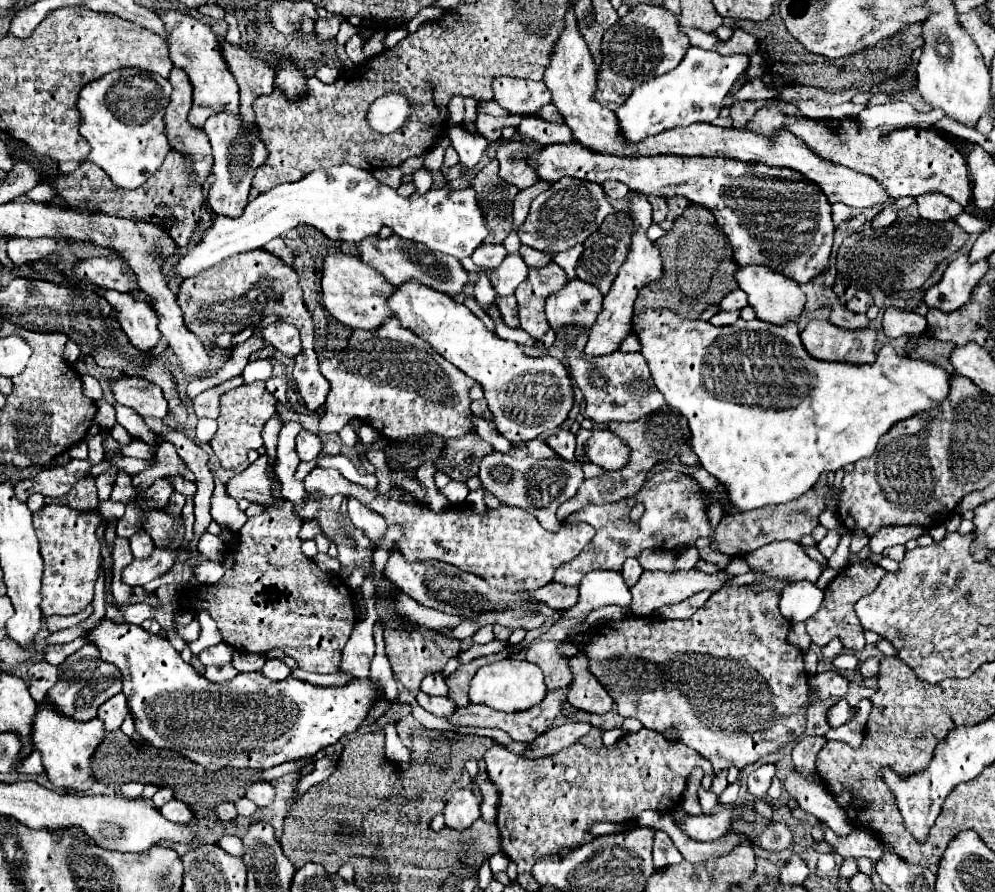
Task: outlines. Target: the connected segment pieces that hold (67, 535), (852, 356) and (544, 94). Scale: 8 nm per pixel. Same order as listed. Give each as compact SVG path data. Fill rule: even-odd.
M51 504L33 512L33 526L37 530L41 556L45 562L41 588L41 608L45 616L79 614L93 600L93 590L101 566L101 544L97 540L99 524L99 512L81 512L59 504Z
M811 320L801 332L805 350L815 360L873 364L875 362L875 330L841 330L825 320Z
M495 78L493 80L495 102L507 108L511 114L533 114L543 104L551 102L551 92L545 82L521 80L521 78Z

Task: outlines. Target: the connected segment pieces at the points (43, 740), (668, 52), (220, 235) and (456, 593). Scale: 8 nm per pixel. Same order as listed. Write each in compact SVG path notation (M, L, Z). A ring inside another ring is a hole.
M47 706L37 710L35 724L33 724L33 744L35 750L41 752L43 768L47 778L57 786L65 790L75 790L75 792L89 792L95 776L91 770L91 756L95 748L103 742L105 738L105 728L99 718L89 720L89 722L77 722L73 718L61 716L53 706Z
M635 6L629 10L625 18L621 18L611 30L605 32L601 42L603 64L597 74L597 92L595 100L609 108L617 110L633 92L637 84L653 76L661 76L673 70L685 56L689 48L689 40L679 32L677 16L671 14L665 6Z
M343 164L327 170L315 170L299 182L279 184L269 192L259 194L245 206L245 212L239 218L217 216L213 226L205 230L203 240L195 244L191 252L173 268L175 276L189 278L233 254L263 248L269 240L283 236L287 230L297 228L299 224L315 226L327 238L347 242L359 242L367 236L379 234L379 230L387 226L393 234L405 240L425 244L435 252L443 252L459 260L471 256L489 234L473 188L453 190L451 186L445 186L441 190L429 190L425 194L403 198L393 188L381 184L371 172Z
M391 550L389 562L385 566L385 574L407 596L417 600L419 604L435 608L445 614L465 616L465 618L473 620L477 626L501 624L509 630L515 630L515 628L531 630L531 628L539 628L555 612L547 604L531 600L529 592L509 592L509 590L491 588L479 576L461 572L459 568L455 568L451 564L449 566L441 566L441 562L413 562L411 564L397 550Z

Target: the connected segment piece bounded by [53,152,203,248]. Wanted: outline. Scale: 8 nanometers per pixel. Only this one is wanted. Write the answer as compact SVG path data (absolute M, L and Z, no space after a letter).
M169 152L169 156L165 156L161 168L157 170L157 176L153 180L147 180L141 188L137 190L123 190L117 188L109 176L105 176L105 172L101 168L97 168L95 164L81 164L73 174L61 174L53 188L59 192L59 196L75 206L75 204L89 204L89 206L97 206L103 214L109 216L119 216L119 218L129 218L135 222L153 222L163 226L169 236L183 248L189 244L195 228L201 222L201 206L203 206L203 198L201 198L201 188L189 188L189 158L181 156L179 152Z

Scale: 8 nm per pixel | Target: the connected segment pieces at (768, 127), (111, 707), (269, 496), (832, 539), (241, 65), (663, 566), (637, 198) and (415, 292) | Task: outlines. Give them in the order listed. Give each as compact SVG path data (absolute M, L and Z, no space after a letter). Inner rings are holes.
M767 104L757 110L757 114L745 124L745 130L753 130L755 134L773 140L779 132L791 132L799 140L807 144L811 152L817 156L863 172L889 190L893 198L899 196L919 196L927 192L945 194L961 206L967 206L971 200L971 180L967 170L965 156L957 150L953 142L949 142L935 128L919 130L919 128L903 128L891 134L881 134L879 128L863 128L855 118L837 118L837 120L809 120L809 118L789 118L781 112L779 104ZM875 136L875 138L873 138ZM881 136L881 138L877 138Z
M123 692L113 696L113 700L107 700L99 708L99 718L103 720L103 724L105 724L105 728L109 732L111 730L119 730L127 714L129 714L129 708L127 708L127 700L125 700Z
M261 454L249 468L245 468L243 472L239 472L235 478L229 480L227 494L237 502L245 498L249 502L257 502L263 506L283 504L285 498L273 494L273 486L269 478L269 474L273 472L273 466L275 462L271 462L267 454Z
M843 526L839 528L839 530L831 530L831 532L827 532L827 536L817 544L817 550L825 556L825 558L829 558L833 552L835 552L835 548L837 548L837 542L839 542L839 538L841 538L841 534L843 534Z
M217 36L221 44L221 54L225 56L225 64L229 66L229 72L233 74L239 92L241 92L241 120L249 126L255 124L253 116L253 100L263 94L273 92L273 68L267 66L263 60L251 58L245 50L229 44L225 36Z
M645 550L637 556L639 564L643 570L675 570L675 554L667 552L667 550Z
M629 194L629 216L631 222L635 226L633 234L631 234L631 248L627 254L627 260L623 262L623 266L617 272L617 278L609 290L609 294L603 300L603 308L595 320L595 324L589 330L589 342L585 346L585 356L603 356L603 354L611 354L615 350L619 350L621 342L631 334L631 316L633 316L633 304L637 300L639 290L645 284L651 284L653 280L659 280L663 276L663 262L661 262L661 254L659 248L647 238L647 228L653 222L653 208L647 202L645 194Z
M407 280L407 284L397 286L397 292L389 298L389 308L405 328L429 340L435 352L481 384L493 422L511 444L529 442L559 428L575 404L567 368L547 354L537 358L523 354L519 344L501 340L465 304L441 294L443 292L425 288L415 280Z

